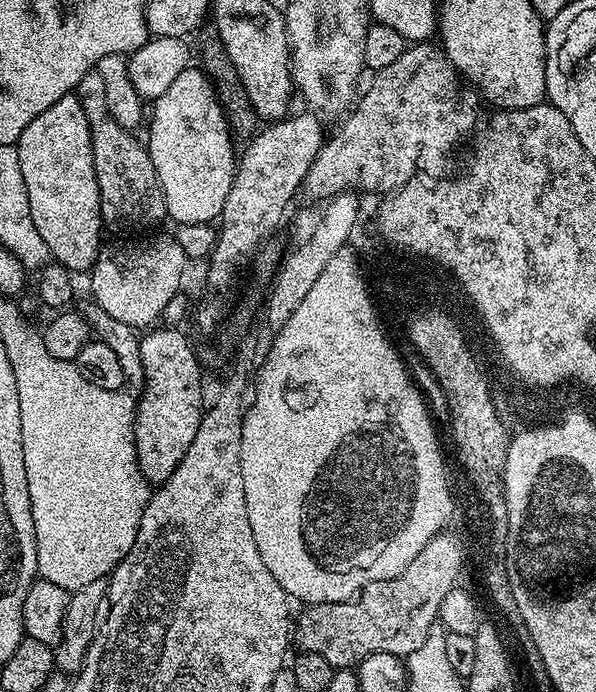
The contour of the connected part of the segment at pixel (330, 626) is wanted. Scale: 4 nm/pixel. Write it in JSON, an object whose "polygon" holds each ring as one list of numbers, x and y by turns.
{"polygon":[[451,537,430,538,426,546,402,574,382,582,370,582,365,588,360,589,358,595,351,600,343,600,337,604,314,604,305,607,300,621,294,624,294,640,300,643,299,647,306,652,322,654,326,662,330,662,333,670,348,670,366,659,370,654,394,654,407,658,419,650,422,642,426,642,426,634,437,627,442,598,450,594,449,585,460,562,460,547]]}

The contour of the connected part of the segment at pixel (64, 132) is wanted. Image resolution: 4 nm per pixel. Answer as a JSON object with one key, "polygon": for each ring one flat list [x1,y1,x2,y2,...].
{"polygon":[[75,94,58,98,50,110,42,110,42,114,38,114,38,118,34,118,34,122,22,130,15,146,18,150,18,166,22,166,22,182,26,182,26,194,30,198,30,218,34,218,38,234,42,234,42,242,46,242,49,257,55,263,66,266,73,274,91,273,102,247,100,232,103,233,105,227,100,217,90,122,86,122,86,110,82,110,82,102]]}

